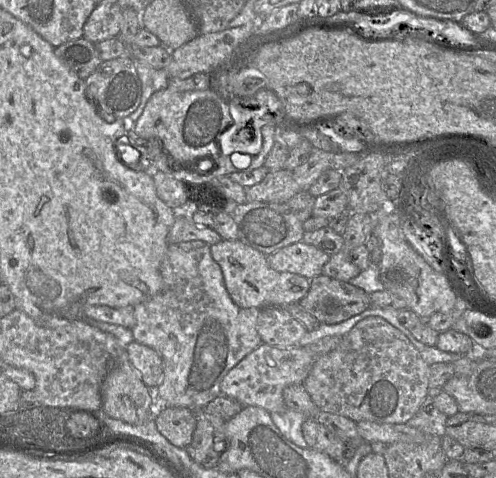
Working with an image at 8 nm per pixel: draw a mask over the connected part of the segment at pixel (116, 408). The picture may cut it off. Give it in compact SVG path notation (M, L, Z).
M126 349L117 359L101 386L103 414L132 425L151 418L151 391L130 363Z

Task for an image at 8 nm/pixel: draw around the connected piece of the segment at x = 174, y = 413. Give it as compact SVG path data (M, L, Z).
M165 407L154 419L157 430L171 444L186 448L192 442L196 428L194 410L184 407Z

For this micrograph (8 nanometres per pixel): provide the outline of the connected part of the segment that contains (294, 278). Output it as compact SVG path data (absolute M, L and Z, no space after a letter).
M221 240L210 246L211 256L221 267L226 289L241 308L285 307L298 303L310 289L310 280L290 272L278 272L267 263L267 256L240 240Z

